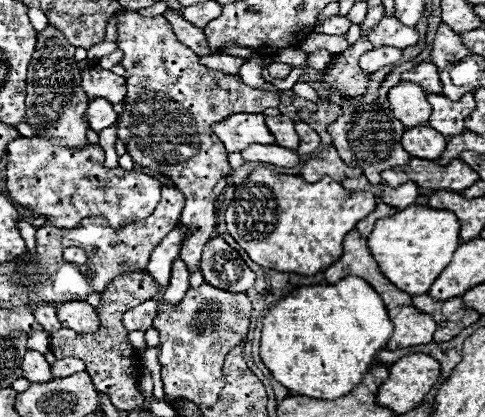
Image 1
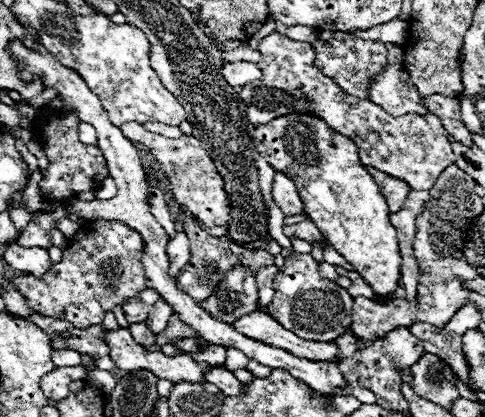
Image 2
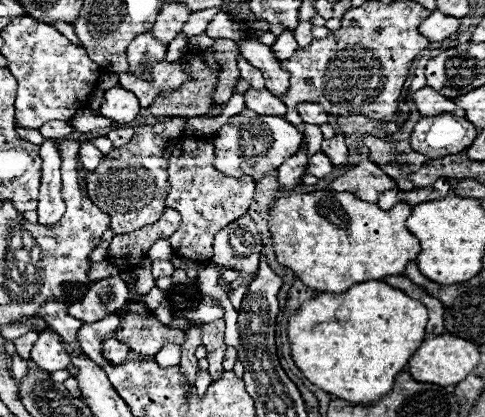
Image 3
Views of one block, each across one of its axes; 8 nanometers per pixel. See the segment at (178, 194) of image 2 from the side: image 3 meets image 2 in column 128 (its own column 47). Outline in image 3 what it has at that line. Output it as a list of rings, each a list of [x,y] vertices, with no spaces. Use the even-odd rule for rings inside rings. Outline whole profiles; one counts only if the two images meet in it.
[[[50,120],[48,124],[44,124],[40,128],[40,134],[46,138],[46,140],[62,140],[62,138],[68,138],[72,136],[72,128],[68,122],[62,122],[62,120]]]

